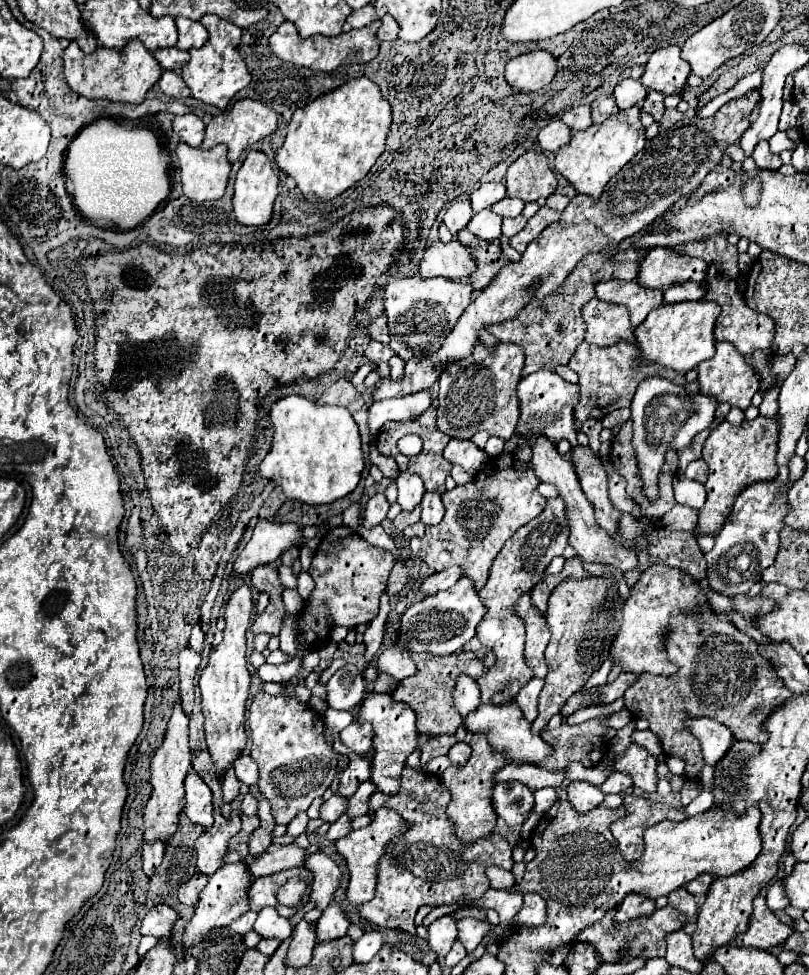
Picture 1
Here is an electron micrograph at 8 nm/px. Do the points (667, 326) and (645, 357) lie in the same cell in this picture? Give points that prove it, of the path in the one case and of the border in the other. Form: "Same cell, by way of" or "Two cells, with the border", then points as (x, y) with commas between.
Same cell, by way of (663, 346)

